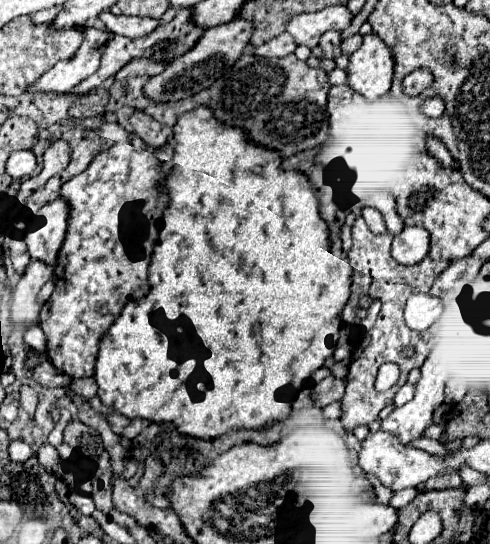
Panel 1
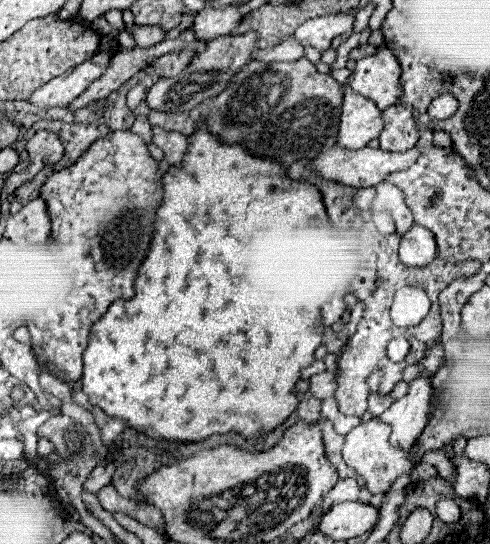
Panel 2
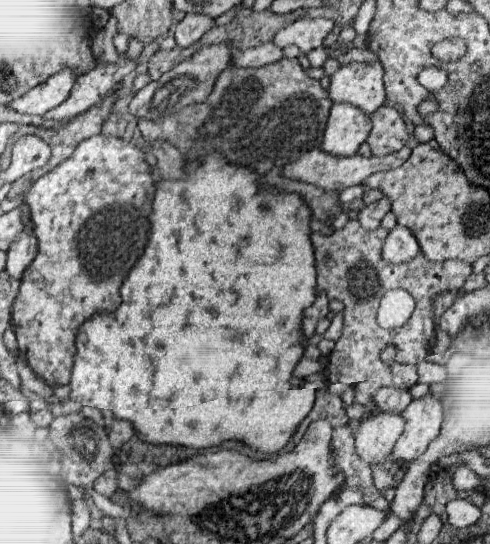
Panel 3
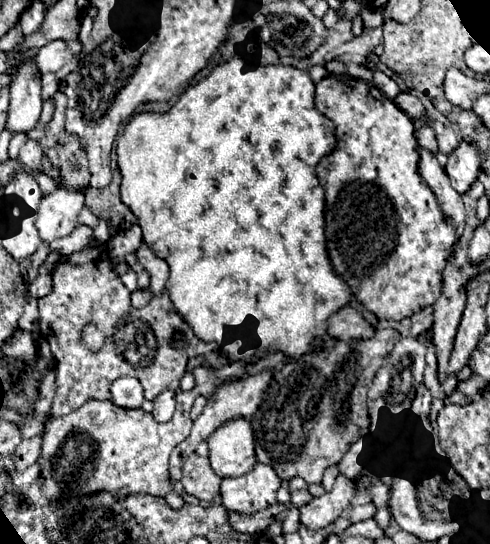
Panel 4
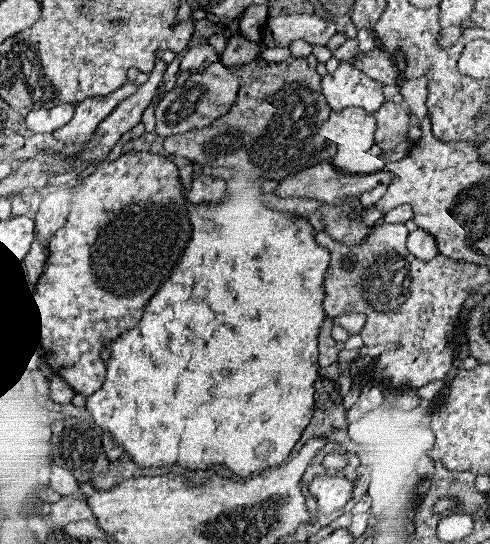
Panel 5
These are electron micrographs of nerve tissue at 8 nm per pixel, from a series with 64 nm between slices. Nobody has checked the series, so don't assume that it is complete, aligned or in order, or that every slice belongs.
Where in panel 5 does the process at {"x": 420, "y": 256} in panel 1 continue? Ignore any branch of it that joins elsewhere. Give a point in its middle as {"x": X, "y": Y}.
{"x": 422, "y": 245}

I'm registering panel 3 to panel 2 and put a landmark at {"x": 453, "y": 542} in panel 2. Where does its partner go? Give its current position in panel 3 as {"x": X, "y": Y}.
{"x": 466, "y": 541}

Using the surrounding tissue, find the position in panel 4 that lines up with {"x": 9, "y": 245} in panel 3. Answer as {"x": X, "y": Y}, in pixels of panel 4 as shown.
{"x": 443, "y": 166}

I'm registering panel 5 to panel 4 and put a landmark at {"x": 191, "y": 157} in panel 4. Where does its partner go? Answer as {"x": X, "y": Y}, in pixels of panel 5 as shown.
{"x": 233, "y": 403}

